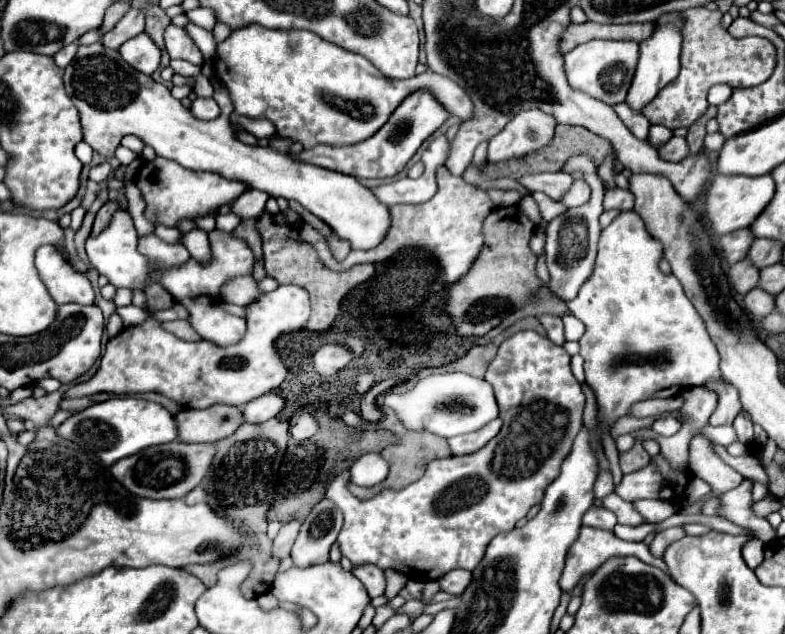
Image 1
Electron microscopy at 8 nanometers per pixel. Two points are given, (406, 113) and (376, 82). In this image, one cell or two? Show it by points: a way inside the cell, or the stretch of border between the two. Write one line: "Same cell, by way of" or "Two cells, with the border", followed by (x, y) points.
Two cells, with the border (359, 143), (372, 138), (389, 121), (391, 114), (395, 112), (399, 104), (409, 94), (420, 89), (431, 91), (435, 98), (450, 112), (451, 116)

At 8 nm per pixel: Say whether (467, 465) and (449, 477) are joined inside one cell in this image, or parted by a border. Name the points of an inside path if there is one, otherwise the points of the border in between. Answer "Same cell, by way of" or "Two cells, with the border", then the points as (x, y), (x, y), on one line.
Same cell, by way of (459, 472)

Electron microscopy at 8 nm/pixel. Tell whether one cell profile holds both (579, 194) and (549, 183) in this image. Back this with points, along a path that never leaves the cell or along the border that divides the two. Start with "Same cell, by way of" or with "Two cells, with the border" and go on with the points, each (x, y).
Two cells, with the border (561, 201), (563, 199), (563, 196), (571, 189), (571, 186), (573, 185), (574, 179), (576, 177)

